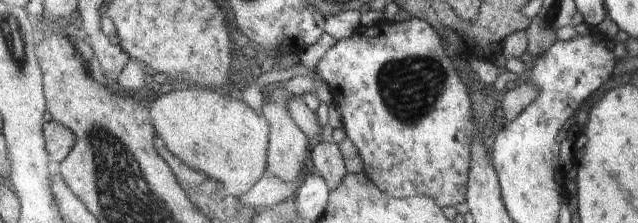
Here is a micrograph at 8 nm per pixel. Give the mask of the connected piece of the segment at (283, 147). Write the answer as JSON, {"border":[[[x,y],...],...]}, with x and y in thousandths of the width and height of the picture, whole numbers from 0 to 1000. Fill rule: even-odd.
{"border":[[[445,363],[428,372],[428,399],[414,399],[414,448],[411,502],[418,525],[422,556],[425,556],[423,650],[420,664],[420,771],[418,780],[444,807],[444,816],[462,816],[472,798],[472,762],[475,762],[475,726],[481,709],[481,673],[484,673],[484,619],[466,565],[466,547],[459,538],[459,520],[453,511],[453,457],[456,439],[462,439],[445,390]]]}

